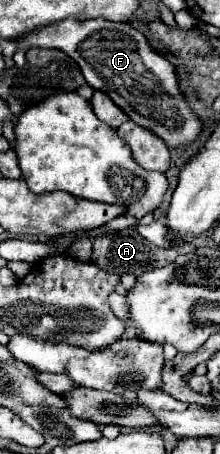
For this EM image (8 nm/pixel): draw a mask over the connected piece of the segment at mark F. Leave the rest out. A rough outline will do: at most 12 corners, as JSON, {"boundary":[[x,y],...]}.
{"boundary":[[67,18],[19,48],[59,48],[93,90],[167,146],[201,130],[175,68],[127,22]]}

